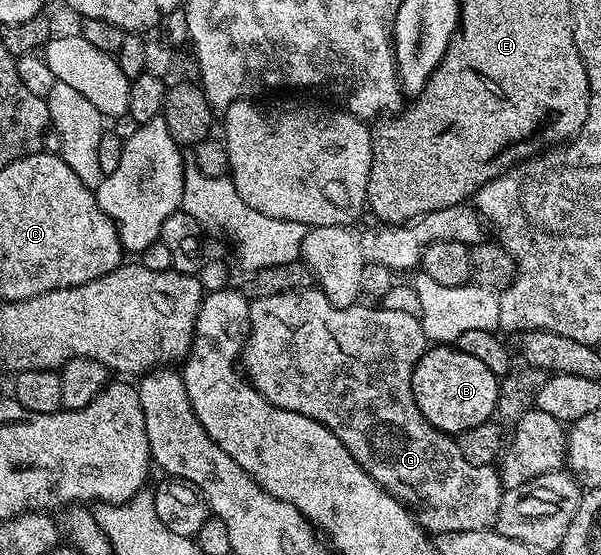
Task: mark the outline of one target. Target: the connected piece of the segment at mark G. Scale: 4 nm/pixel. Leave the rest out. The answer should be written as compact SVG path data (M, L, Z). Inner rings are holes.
M318 289L281 292L273 296L256 298L251 304L251 336L247 338L241 356L246 378L251 386L258 389L273 405L277 405L281 409L289 409L293 413L301 413L328 427L345 445L345 449L349 449L349 453L355 458L357 465L361 465L361 469L365 469L365 473L369 473L369 477L373 477L395 499L400 499L402 503L406 503L412 508L418 509L420 507L423 510L424 516L422 515L422 518L428 528L436 527L436 532L439 533L488 530L494 524L495 518L498 517L499 502L505 490L499 481L498 470L494 466L469 465L469 461L465 461L465 457L461 457L458 442L444 431L437 430L429 421L425 421L425 417L421 413L421 409L417 409L417 401L413 397L413 389L411 388L413 369L429 346L427 333L423 329L420 316L397 313L393 309L385 309L381 305L375 306L376 308L363 306L334 307L329 301L329 297L325 297L325 293Z

